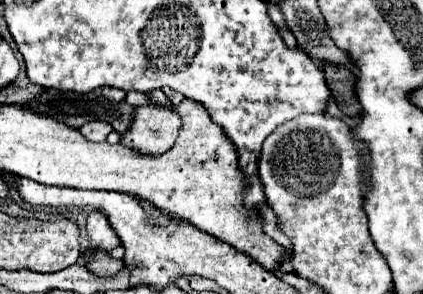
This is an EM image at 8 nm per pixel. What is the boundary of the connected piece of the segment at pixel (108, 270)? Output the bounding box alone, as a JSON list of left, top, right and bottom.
[81,253,125,277]

